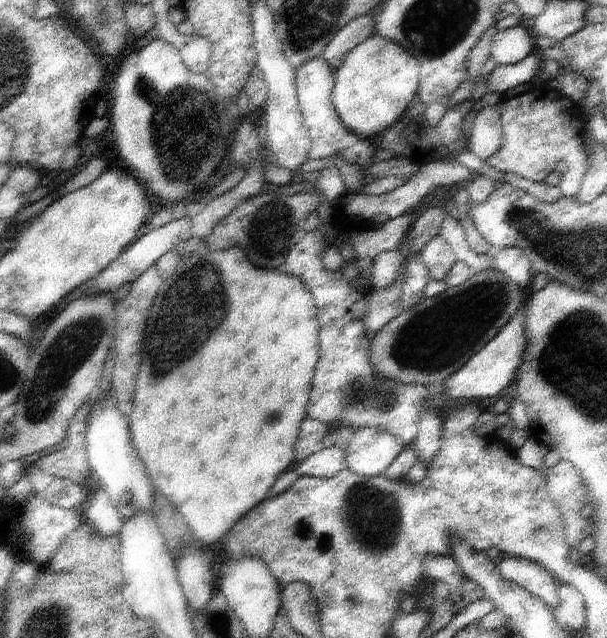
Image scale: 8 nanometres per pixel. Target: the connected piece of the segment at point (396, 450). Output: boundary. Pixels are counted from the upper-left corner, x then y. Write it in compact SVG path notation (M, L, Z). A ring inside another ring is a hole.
M359 428L347 442L347 468L359 476L379 476L405 450L401 438L377 428Z

